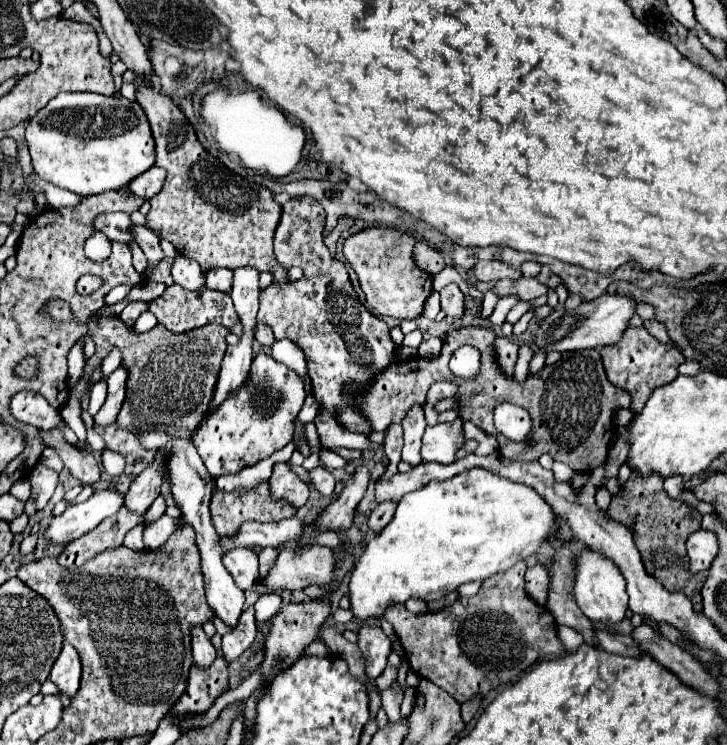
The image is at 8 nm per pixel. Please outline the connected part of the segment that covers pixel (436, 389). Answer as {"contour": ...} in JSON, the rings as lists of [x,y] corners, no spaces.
{"contour":[[[434,382],[428,390],[428,398],[448,398],[454,394],[456,384],[454,382]]]}

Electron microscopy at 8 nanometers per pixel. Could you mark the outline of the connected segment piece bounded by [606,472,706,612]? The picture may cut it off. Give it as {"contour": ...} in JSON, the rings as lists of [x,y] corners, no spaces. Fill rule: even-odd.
{"contour":[[[632,472],[632,476],[624,482],[624,488],[612,498],[612,504],[606,512],[612,520],[626,524],[634,534],[634,544],[642,554],[642,562],[646,566],[646,572],[654,576],[664,588],[670,592],[682,592],[686,594],[696,612],[702,612],[702,584],[706,580],[704,574],[692,574],[688,572],[688,554],[686,554],[686,538],[700,530],[702,514],[696,508],[690,508],[682,500],[670,498],[662,488],[662,478],[656,476],[656,472],[650,472],[648,476],[640,476],[640,472]]]}

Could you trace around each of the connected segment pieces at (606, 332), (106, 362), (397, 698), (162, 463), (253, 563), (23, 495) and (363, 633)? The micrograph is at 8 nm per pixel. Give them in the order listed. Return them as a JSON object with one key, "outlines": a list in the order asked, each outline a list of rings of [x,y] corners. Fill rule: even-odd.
{"outlines":[[[[604,294],[596,300],[582,302],[576,310],[566,310],[564,306],[558,306],[552,310],[548,318],[540,322],[540,328],[536,332],[536,346],[550,352],[568,352],[568,350],[586,350],[586,348],[604,348],[610,344],[616,344],[624,330],[628,328],[630,318],[636,314],[638,302],[630,296],[622,294]]],[[[114,348],[102,361],[101,370],[102,370],[102,380],[106,380],[109,375],[116,370],[122,362],[122,355],[117,348]]],[[[392,684],[388,690],[382,692],[382,708],[388,714],[388,722],[398,724],[402,714],[400,714],[400,704],[402,704],[402,694],[404,690],[398,690],[396,684]]],[[[164,450],[156,452],[152,464],[132,482],[132,486],[126,494],[126,506],[130,510],[144,514],[150,508],[150,504],[156,500],[156,496],[160,494],[160,486],[162,486],[164,478],[168,476],[166,460],[168,460],[168,452],[164,452]]],[[[254,548],[228,550],[222,562],[240,590],[250,590],[258,580],[258,552]]],[[[24,478],[24,480],[18,480],[12,488],[10,488],[10,494],[14,494],[16,498],[20,498],[22,502],[26,502],[30,498],[30,492],[32,492],[32,486],[30,486],[30,480]]],[[[364,622],[358,632],[358,646],[366,658],[366,674],[370,678],[378,678],[386,666],[392,642],[386,638],[376,622]]]]}

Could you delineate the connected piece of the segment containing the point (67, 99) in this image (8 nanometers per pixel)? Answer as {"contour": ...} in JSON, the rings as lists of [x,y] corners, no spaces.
{"contour":[[[58,94],[26,126],[34,172],[64,190],[92,196],[118,190],[154,166],[150,124],[138,104],[102,94]]]}

